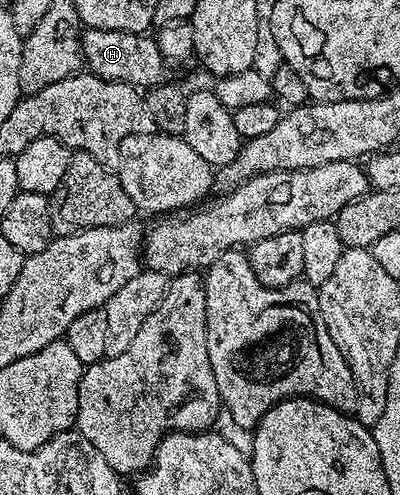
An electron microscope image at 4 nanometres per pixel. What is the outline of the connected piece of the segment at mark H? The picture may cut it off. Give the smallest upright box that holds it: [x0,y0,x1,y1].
[81,28,167,89]

